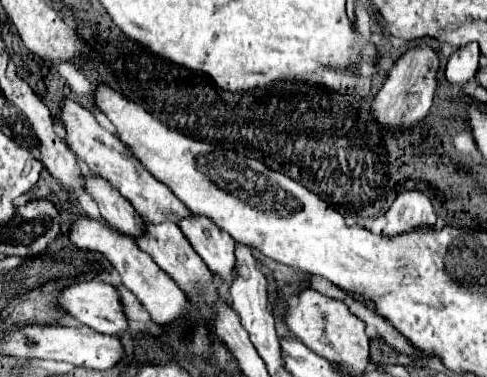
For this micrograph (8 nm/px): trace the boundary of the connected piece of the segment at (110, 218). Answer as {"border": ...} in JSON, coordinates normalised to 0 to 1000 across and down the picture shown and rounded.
{"border":[[[209,469],[197,475],[181,475],[172,485],[172,507],[189,517],[189,528],[201,538],[205,549],[205,570],[209,581],[238,607],[251,623],[263,623],[271,634],[279,634],[283,623],[292,623],[292,613],[300,613],[296,586],[287,570],[279,570],[279,554],[263,538],[263,528],[255,528],[222,480],[214,480]]]}

